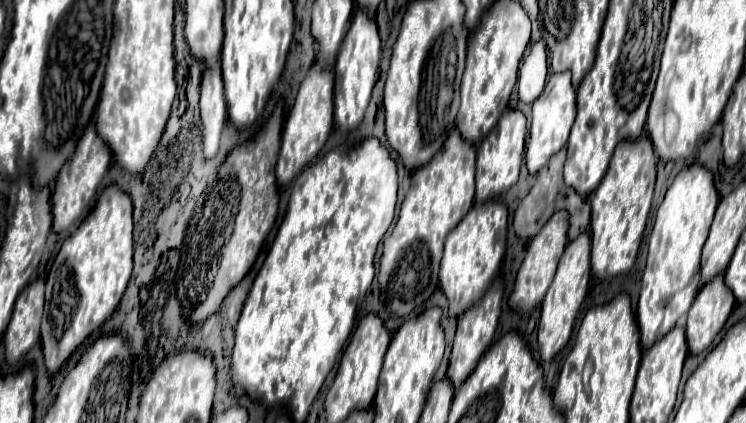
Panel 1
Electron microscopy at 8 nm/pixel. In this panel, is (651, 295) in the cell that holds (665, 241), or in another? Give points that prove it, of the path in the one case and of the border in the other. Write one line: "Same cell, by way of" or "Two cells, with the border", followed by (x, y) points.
Same cell, by way of (659, 261), (655, 294)

